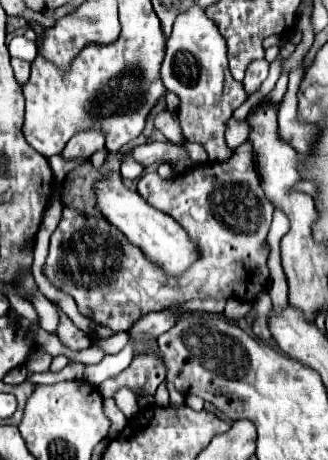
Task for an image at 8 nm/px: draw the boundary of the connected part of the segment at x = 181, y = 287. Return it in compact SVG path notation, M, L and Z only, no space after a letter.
M249 142L241 144L229 160L215 162L215 166L213 162L209 166L199 164L171 182L159 178L157 172L147 172L139 178L137 192L187 230L199 250L199 258L183 274L167 276L103 216L99 234L97 216L67 206L51 236L43 274L57 290L75 298L85 318L113 332L123 332L143 314L163 310L173 302L221 296L255 300L265 290L269 280L269 246L265 238L271 226L273 206L259 186Z

